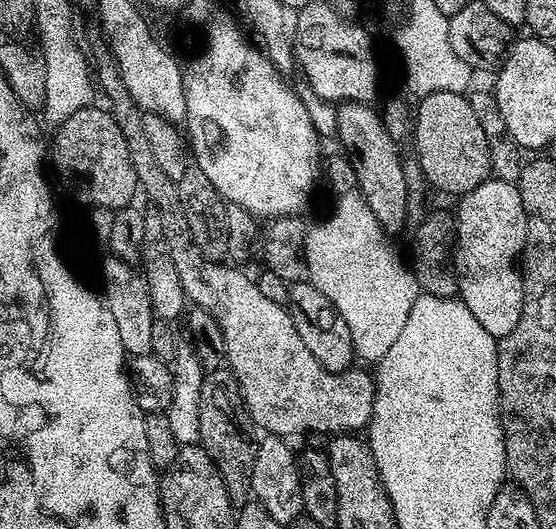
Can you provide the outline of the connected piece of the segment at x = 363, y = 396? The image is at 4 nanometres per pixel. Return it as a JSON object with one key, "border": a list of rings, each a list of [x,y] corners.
{"border":[[[98,42],[92,52],[92,72],[96,77],[97,87],[108,94],[112,101],[110,110],[114,115],[116,126],[120,126],[120,134],[128,142],[128,158],[132,158],[132,166],[136,170],[141,191],[146,191],[146,196],[151,200],[153,207],[158,213],[165,242],[169,245],[170,258],[176,273],[179,274],[180,286],[183,287],[183,294],[187,301],[195,308],[202,308],[220,326],[220,334],[224,338],[224,357],[230,373],[236,378],[238,389],[242,395],[242,405],[246,407],[246,413],[250,415],[251,425],[255,429],[263,428],[263,433],[291,438],[298,436],[301,432],[330,432],[329,434],[358,434],[369,425],[372,418],[372,406],[374,405],[374,377],[368,371],[361,372],[358,366],[351,366],[345,372],[327,372],[312,358],[312,350],[304,346],[300,334],[296,334],[296,326],[293,325],[289,311],[283,305],[272,302],[270,298],[264,298],[260,294],[257,283],[246,276],[238,280],[238,272],[226,262],[215,262],[209,260],[197,249],[192,238],[189,236],[188,225],[184,222],[184,213],[177,201],[177,186],[175,181],[170,180],[156,166],[156,158],[152,155],[152,146],[148,138],[144,138],[144,126],[141,108],[132,102],[128,90],[124,90],[124,82],[120,78],[120,70],[114,61],[114,55],[109,46],[104,42]]]}

